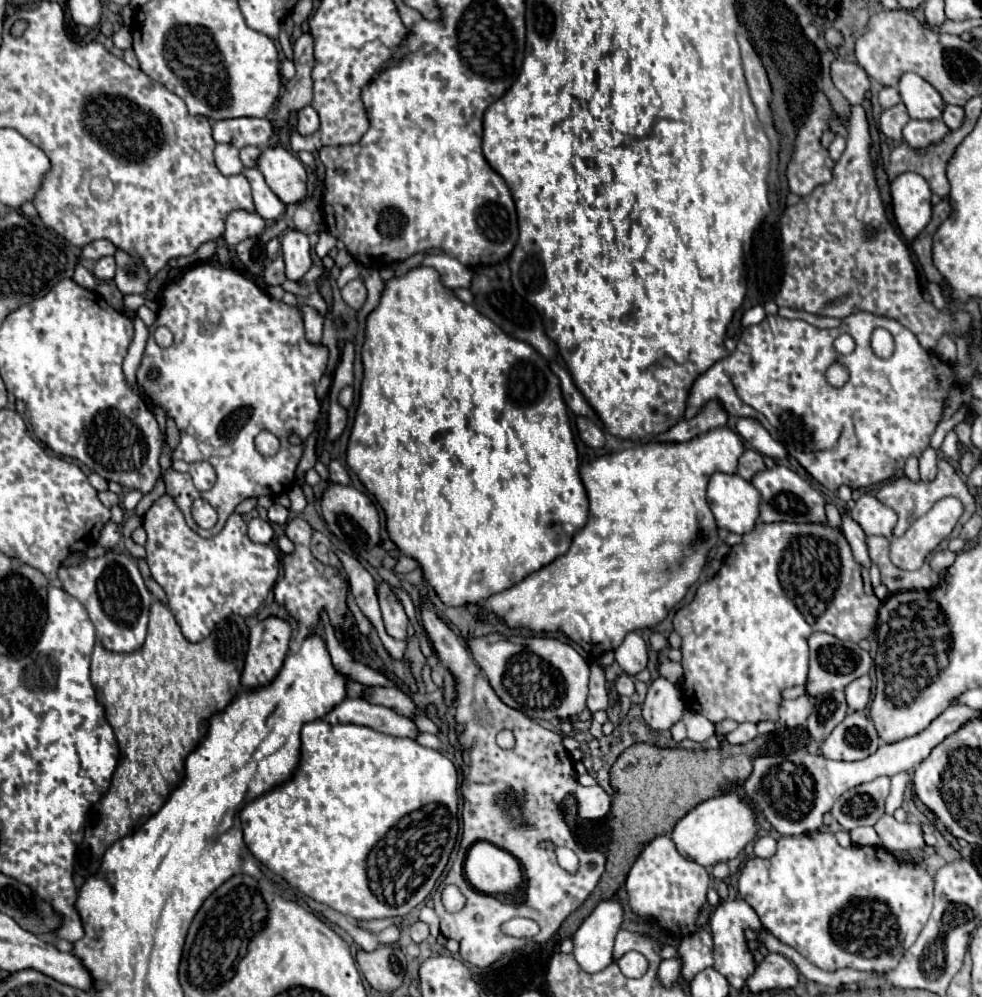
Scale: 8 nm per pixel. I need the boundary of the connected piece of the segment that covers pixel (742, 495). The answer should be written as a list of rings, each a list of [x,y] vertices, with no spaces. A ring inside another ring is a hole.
[[[715,473],[707,487],[707,501],[717,525],[733,533],[749,533],[759,519],[759,491],[739,475]]]

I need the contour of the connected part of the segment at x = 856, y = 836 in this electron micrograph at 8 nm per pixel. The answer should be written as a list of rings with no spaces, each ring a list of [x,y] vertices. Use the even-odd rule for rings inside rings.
[[[859,827],[851,831],[851,839],[859,845],[869,845],[869,847],[881,847],[881,841],[875,833],[873,827]]]

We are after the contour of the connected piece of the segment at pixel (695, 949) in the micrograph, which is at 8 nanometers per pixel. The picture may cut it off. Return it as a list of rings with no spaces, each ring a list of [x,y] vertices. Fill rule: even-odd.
[[[695,931],[687,937],[683,937],[679,945],[679,957],[683,959],[681,975],[689,981],[699,971],[713,965],[713,939],[707,931]]]

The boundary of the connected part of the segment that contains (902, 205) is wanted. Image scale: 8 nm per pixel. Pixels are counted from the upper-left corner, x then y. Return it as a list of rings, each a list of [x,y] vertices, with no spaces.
[[[903,173],[891,181],[895,221],[907,241],[913,241],[931,219],[931,189],[917,173]]]

